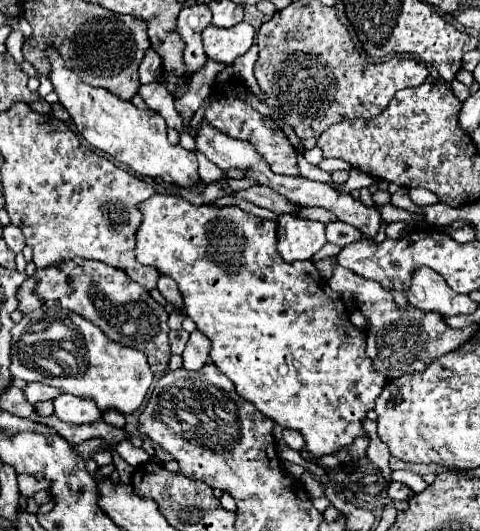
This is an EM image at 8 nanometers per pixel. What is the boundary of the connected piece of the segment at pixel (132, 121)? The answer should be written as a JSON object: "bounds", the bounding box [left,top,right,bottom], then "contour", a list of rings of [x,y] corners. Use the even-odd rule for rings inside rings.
{"bounds":[45,46,201,188],"contour":[[[47,46],[45,52],[47,52],[49,64],[51,64],[49,80],[53,82],[59,102],[67,108],[79,134],[91,146],[103,150],[111,158],[129,166],[139,176],[163,178],[169,184],[201,188],[195,152],[185,150],[183,146],[169,144],[167,124],[161,114],[157,114],[153,110],[139,110],[129,100],[117,98],[115,94],[109,94],[109,90],[105,90],[105,88],[95,88],[95,86],[81,82],[73,70],[65,68],[63,60],[59,58],[57,50],[53,50],[53,46]]]}

